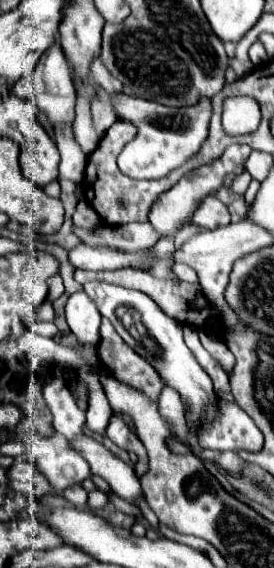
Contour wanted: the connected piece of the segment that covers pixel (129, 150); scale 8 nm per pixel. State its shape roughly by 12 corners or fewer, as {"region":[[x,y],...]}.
{"region":[[127,93],[109,99],[137,127],[119,169],[161,179],[197,155],[209,97],[165,107]]}

